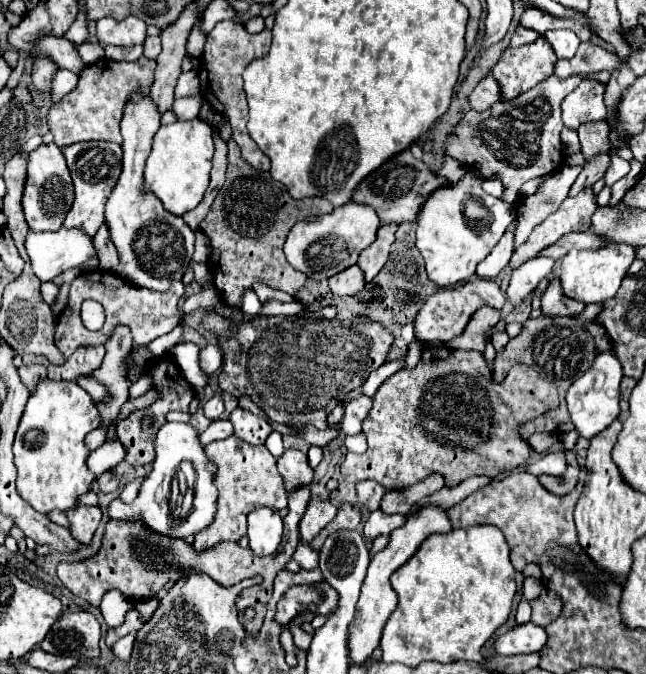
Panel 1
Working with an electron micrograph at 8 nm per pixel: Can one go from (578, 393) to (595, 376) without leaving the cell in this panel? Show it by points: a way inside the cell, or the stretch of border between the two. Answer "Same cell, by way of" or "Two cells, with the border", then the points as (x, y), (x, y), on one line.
Same cell, by way of (588, 381)

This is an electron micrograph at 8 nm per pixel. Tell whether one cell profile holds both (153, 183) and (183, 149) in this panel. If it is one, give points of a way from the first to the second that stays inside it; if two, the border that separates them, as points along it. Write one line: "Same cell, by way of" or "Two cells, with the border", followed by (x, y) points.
Same cell, by way of (173, 169)

